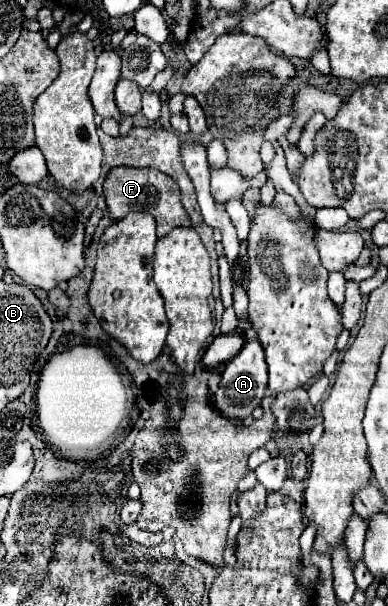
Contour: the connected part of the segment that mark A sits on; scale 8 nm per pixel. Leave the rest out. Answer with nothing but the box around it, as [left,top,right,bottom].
[214,341,268,419]

